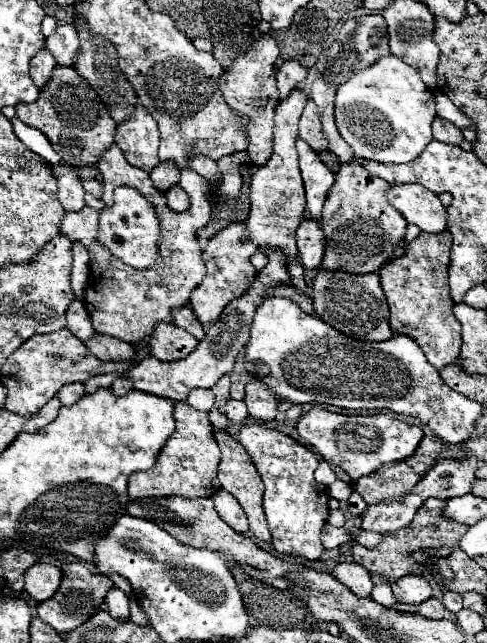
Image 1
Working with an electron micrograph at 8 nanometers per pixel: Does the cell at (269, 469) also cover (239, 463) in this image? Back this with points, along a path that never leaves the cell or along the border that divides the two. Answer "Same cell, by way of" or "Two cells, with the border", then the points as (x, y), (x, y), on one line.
Two cells, with the border (237, 438), (239, 444), (249, 454), (251, 462), (253, 462), (254, 467), (263, 479), (263, 506), (272, 536), (271, 545)

